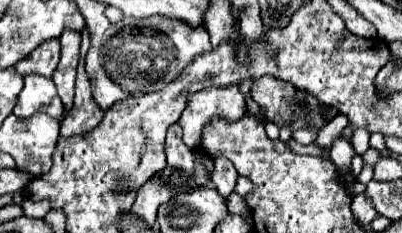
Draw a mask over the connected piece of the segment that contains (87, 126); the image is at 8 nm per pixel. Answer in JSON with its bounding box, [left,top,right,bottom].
[59,31,105,137]

